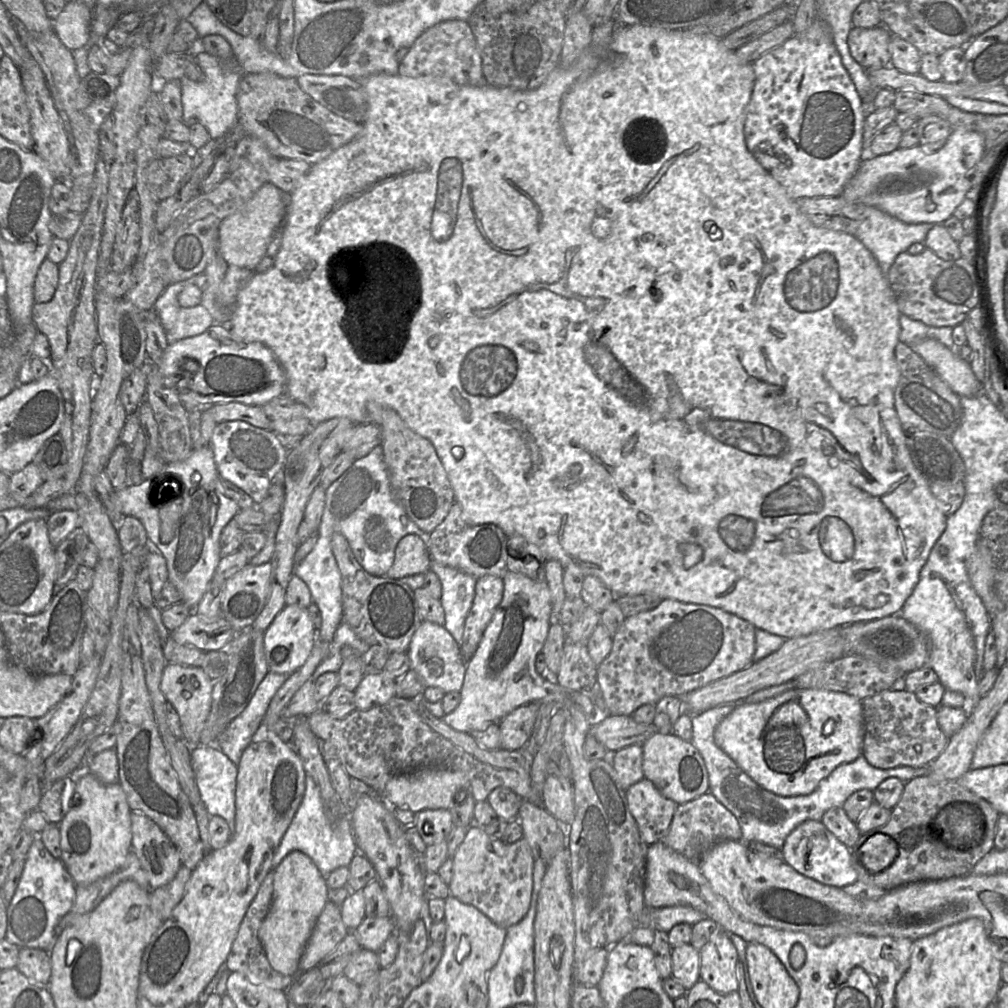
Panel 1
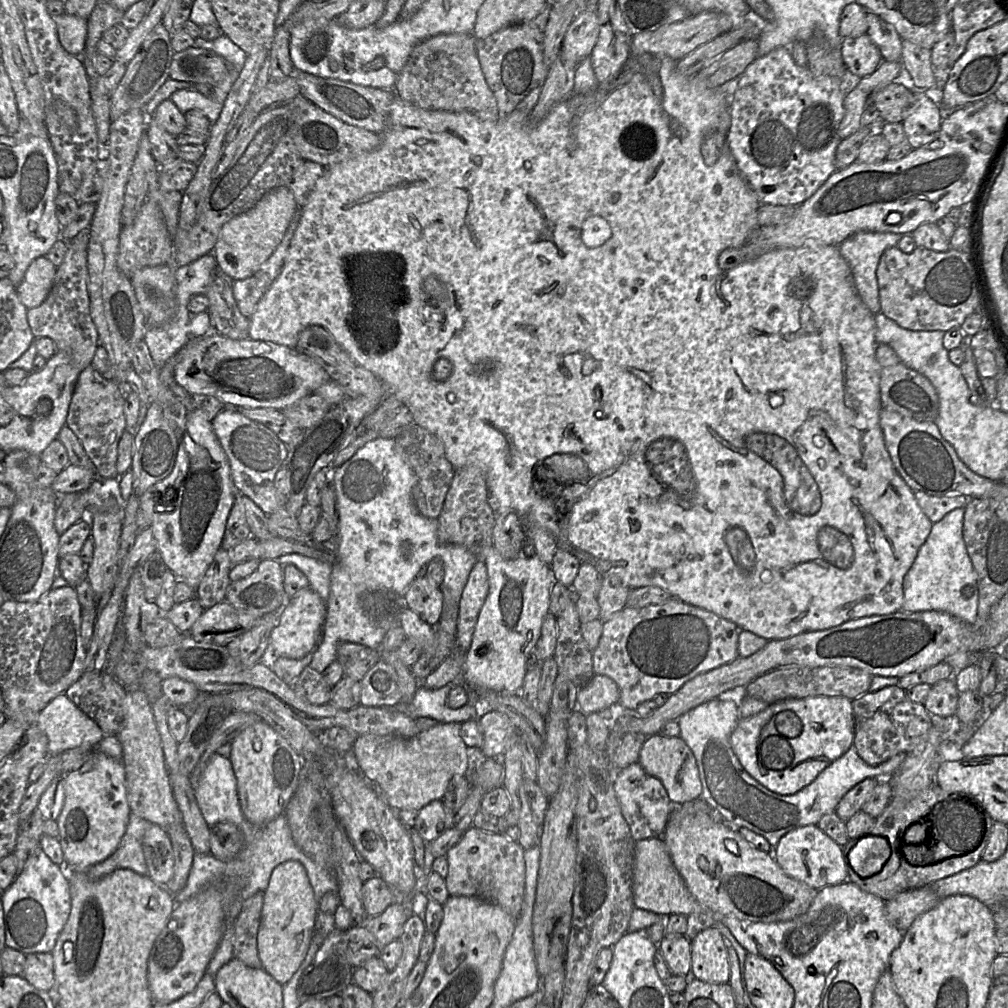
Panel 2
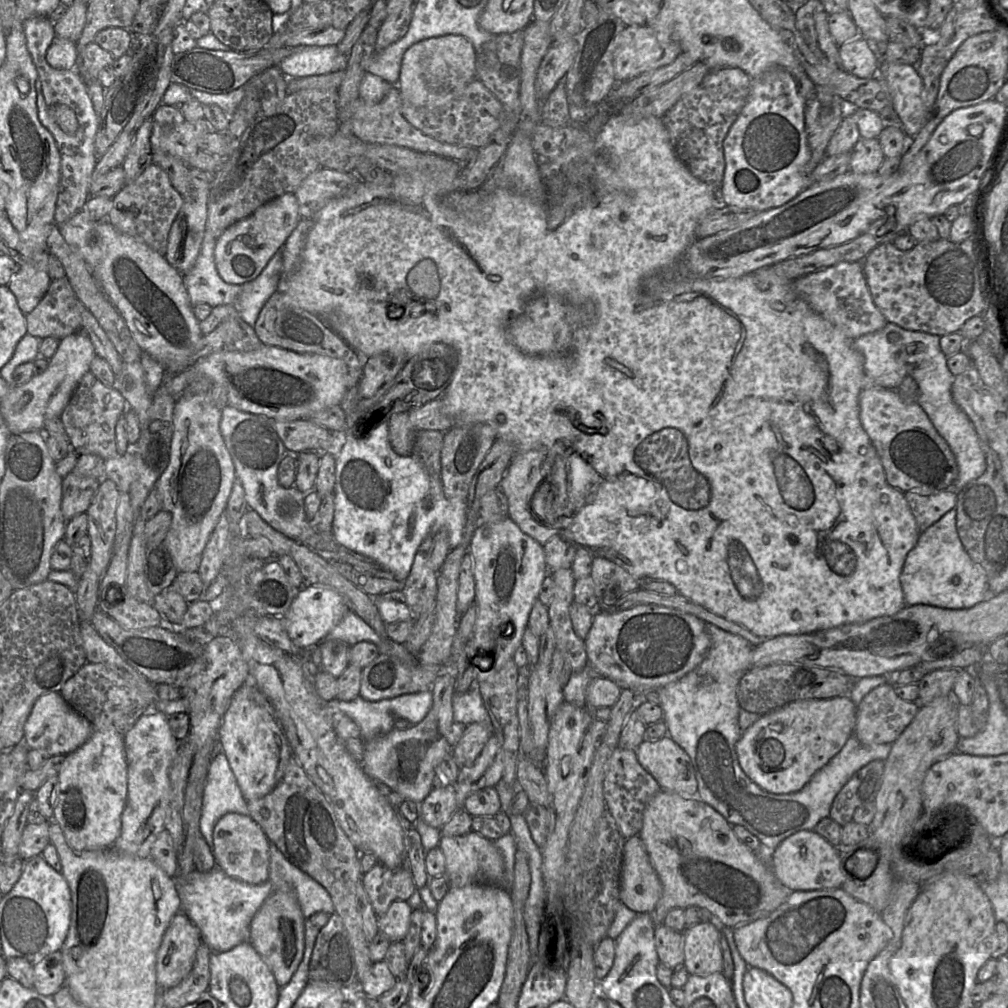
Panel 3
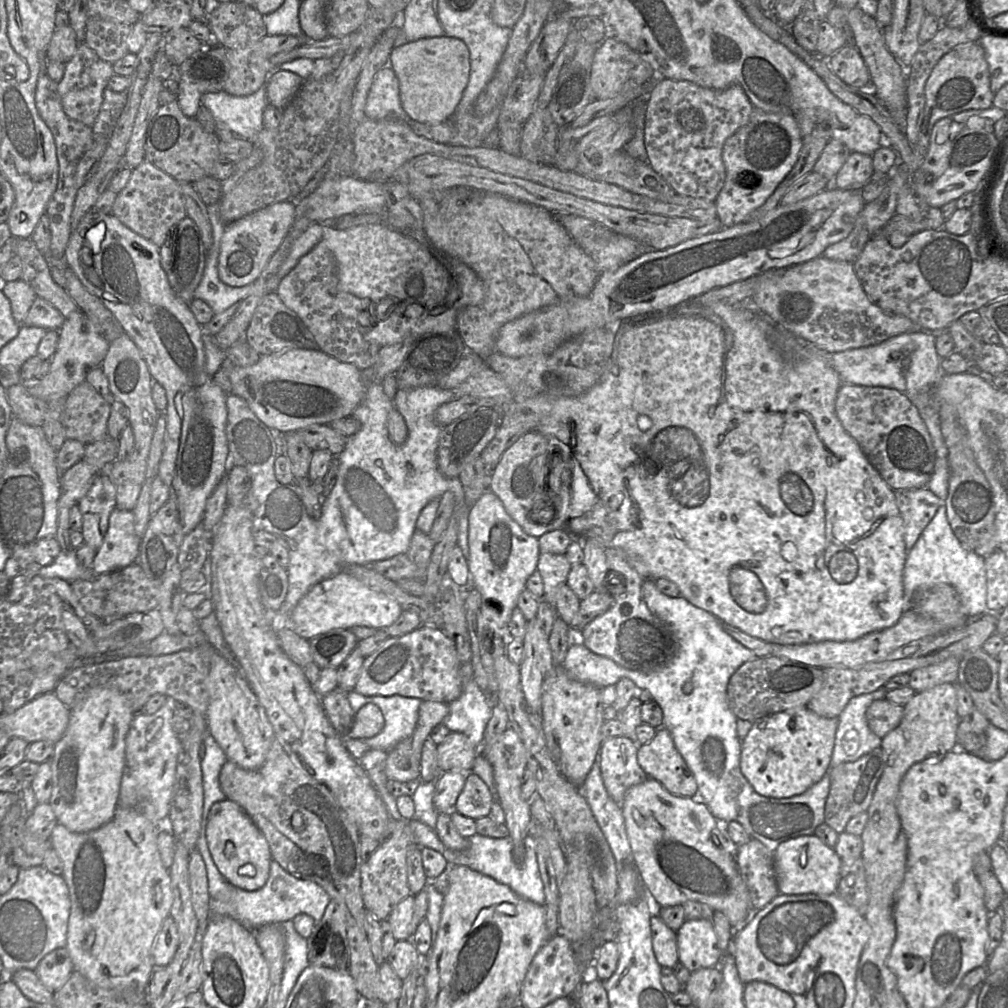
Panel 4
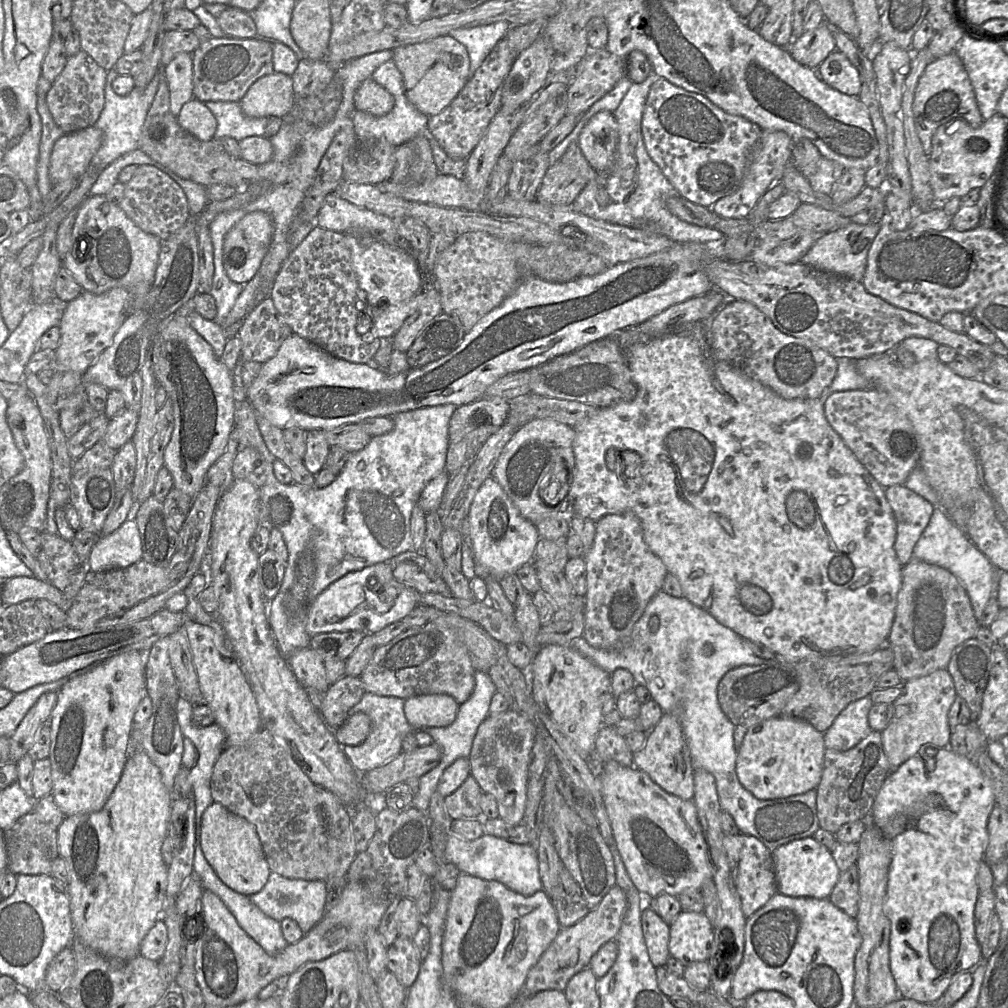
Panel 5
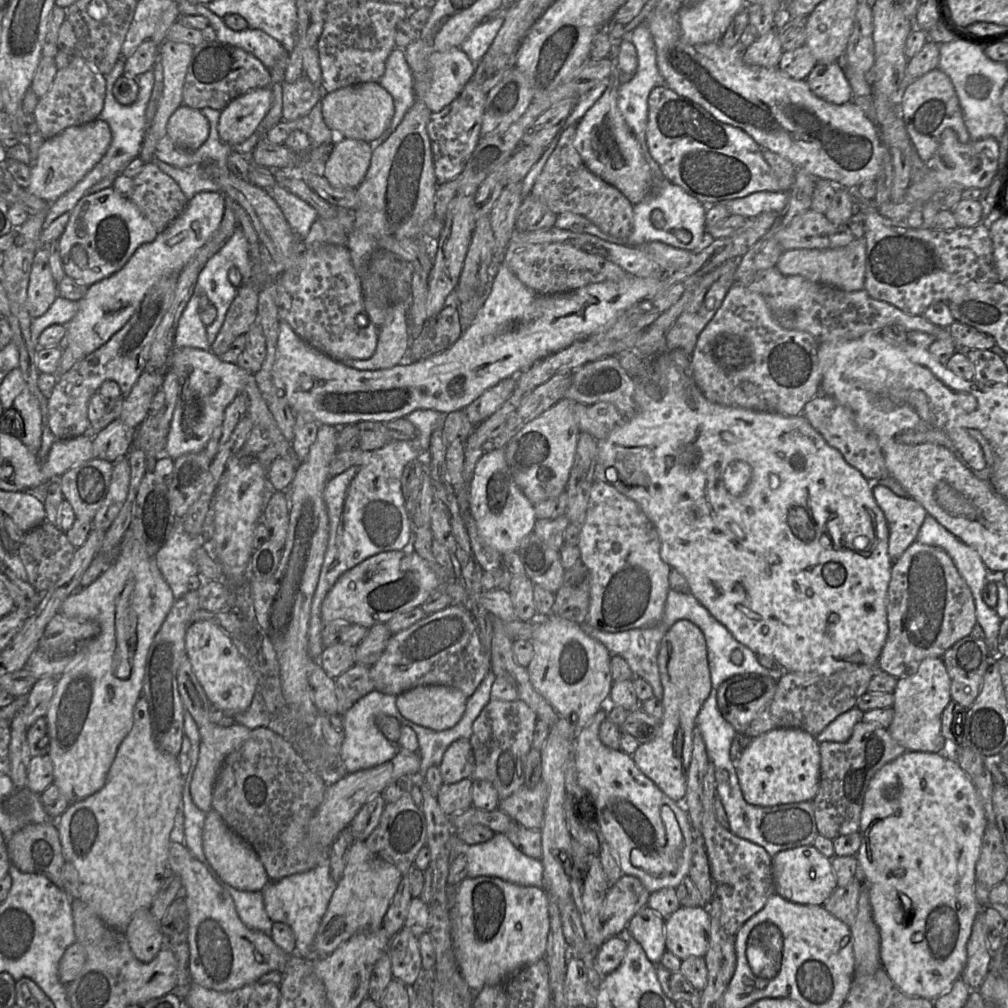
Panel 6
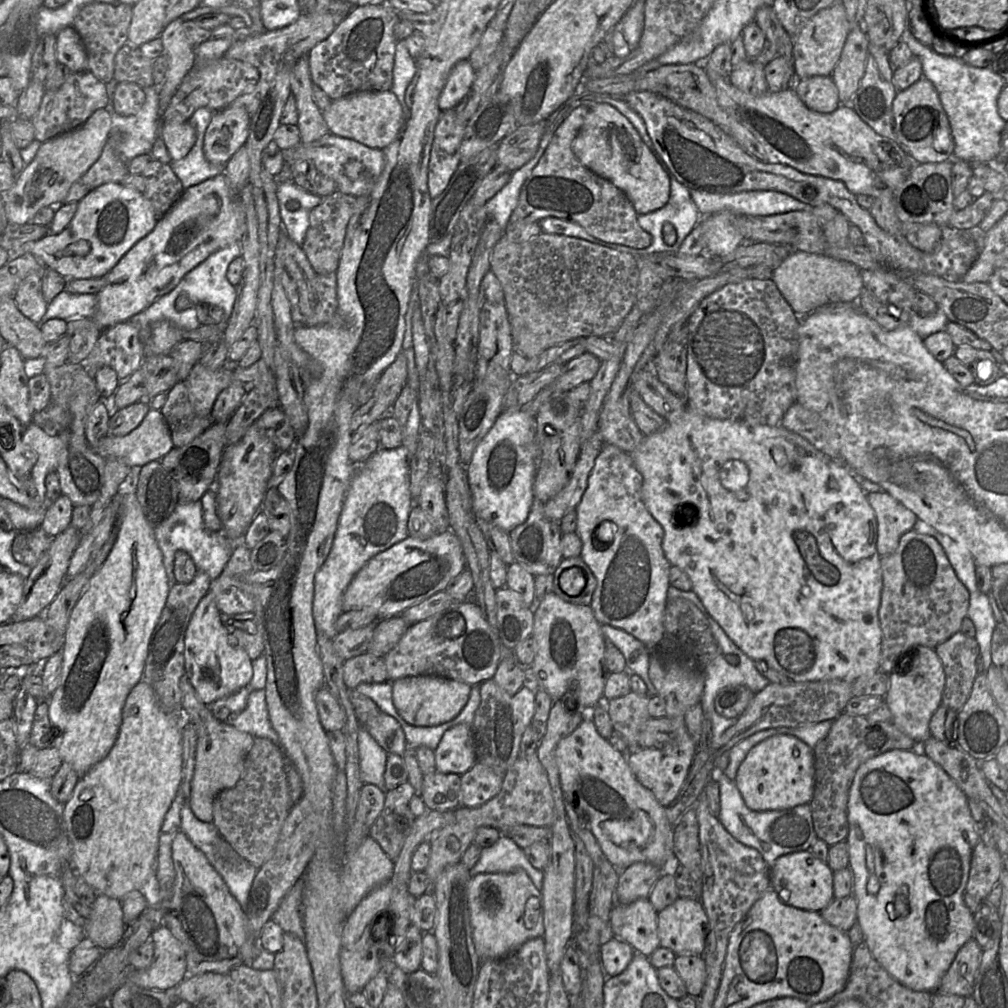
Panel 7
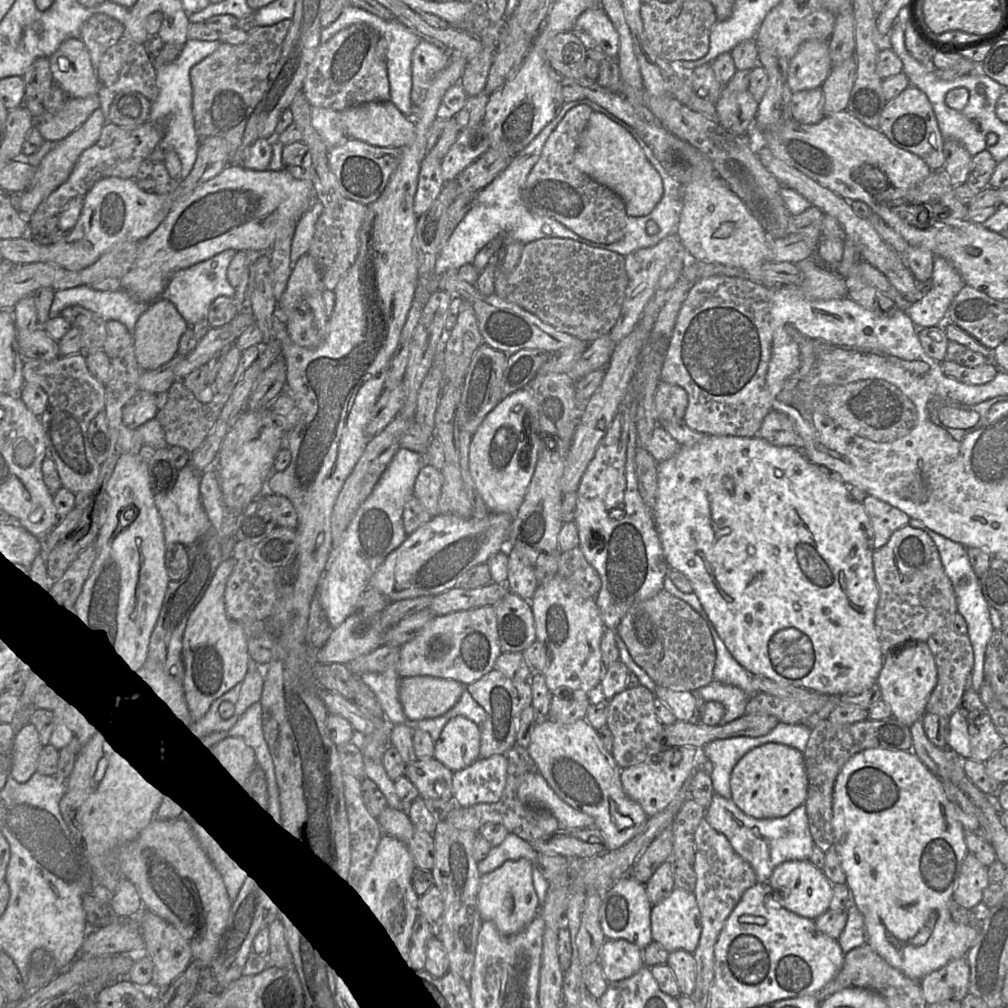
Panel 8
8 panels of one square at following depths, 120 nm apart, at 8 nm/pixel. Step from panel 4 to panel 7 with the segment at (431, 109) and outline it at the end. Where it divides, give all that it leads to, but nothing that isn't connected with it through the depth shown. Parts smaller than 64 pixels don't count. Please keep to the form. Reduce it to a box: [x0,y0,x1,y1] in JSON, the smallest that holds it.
[438,59,475,111]

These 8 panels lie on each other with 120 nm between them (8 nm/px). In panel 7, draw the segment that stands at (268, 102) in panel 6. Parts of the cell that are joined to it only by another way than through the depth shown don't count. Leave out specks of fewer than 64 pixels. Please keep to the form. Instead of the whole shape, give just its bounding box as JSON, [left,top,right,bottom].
[204,106,251,165]

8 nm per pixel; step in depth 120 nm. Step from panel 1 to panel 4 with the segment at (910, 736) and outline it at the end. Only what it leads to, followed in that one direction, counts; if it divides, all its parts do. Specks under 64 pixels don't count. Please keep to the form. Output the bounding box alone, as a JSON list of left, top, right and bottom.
[866,698,903,739]

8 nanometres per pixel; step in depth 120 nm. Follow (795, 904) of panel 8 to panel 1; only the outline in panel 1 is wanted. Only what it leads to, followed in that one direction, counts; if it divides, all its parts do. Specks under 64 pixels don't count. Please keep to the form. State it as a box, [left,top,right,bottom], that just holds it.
[781,820,858,888]

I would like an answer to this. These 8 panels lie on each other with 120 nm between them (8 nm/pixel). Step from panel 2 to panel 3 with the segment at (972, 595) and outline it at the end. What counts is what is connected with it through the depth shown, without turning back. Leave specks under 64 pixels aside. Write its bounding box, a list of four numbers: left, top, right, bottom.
[900,508,989,609]

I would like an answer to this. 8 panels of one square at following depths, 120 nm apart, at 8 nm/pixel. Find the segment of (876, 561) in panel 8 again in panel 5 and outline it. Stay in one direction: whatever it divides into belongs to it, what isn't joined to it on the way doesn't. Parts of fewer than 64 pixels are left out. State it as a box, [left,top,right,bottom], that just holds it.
[887,558,979,682]

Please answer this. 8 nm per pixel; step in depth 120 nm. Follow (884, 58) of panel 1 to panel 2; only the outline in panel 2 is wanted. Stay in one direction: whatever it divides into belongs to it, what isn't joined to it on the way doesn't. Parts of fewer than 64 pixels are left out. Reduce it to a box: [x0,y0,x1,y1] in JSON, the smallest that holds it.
[840,33,883,78]

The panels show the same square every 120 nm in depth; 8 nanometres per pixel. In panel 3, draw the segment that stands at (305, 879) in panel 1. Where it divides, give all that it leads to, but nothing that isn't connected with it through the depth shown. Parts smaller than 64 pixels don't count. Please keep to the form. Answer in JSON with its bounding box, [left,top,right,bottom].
[250,887,305,988]

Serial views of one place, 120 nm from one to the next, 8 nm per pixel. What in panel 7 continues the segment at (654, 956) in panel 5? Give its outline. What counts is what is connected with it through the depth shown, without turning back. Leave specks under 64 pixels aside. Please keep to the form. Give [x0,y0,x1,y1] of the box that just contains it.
[609,898,660,957]

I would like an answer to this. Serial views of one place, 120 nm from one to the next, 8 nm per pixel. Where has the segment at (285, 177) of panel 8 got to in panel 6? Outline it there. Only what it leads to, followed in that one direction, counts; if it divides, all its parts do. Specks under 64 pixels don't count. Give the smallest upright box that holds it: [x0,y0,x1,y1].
[64,191,225,356]

